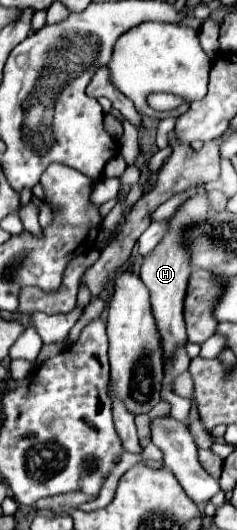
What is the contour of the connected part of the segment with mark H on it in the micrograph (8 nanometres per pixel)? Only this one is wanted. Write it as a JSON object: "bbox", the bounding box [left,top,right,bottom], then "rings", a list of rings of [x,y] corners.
{"bbox":[140,195,212,361],"rings":[[[196,195],[196,197],[188,199],[178,209],[178,213],[172,217],[168,235],[162,239],[162,243],[156,247],[156,251],[152,255],[144,257],[144,263],[142,263],[140,279],[144,281],[144,285],[150,291],[150,303],[152,303],[152,313],[154,313],[154,321],[158,327],[158,335],[160,335],[160,347],[162,347],[164,361],[170,361],[174,357],[176,349],[186,347],[186,343],[188,343],[182,307],[184,307],[184,295],[186,295],[186,285],[188,285],[192,267],[190,267],[190,263],[186,263],[186,251],[182,251],[182,227],[186,227],[186,223],[196,223],[198,219],[206,219],[206,215],[210,215],[210,213],[212,211],[210,211],[204,195]]]}

